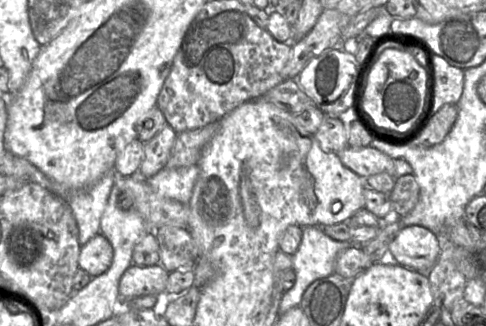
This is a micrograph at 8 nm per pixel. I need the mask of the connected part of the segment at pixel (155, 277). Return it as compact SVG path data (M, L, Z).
M132 264L122 275L119 294L123 298L158 295L166 291L169 272L161 265Z

